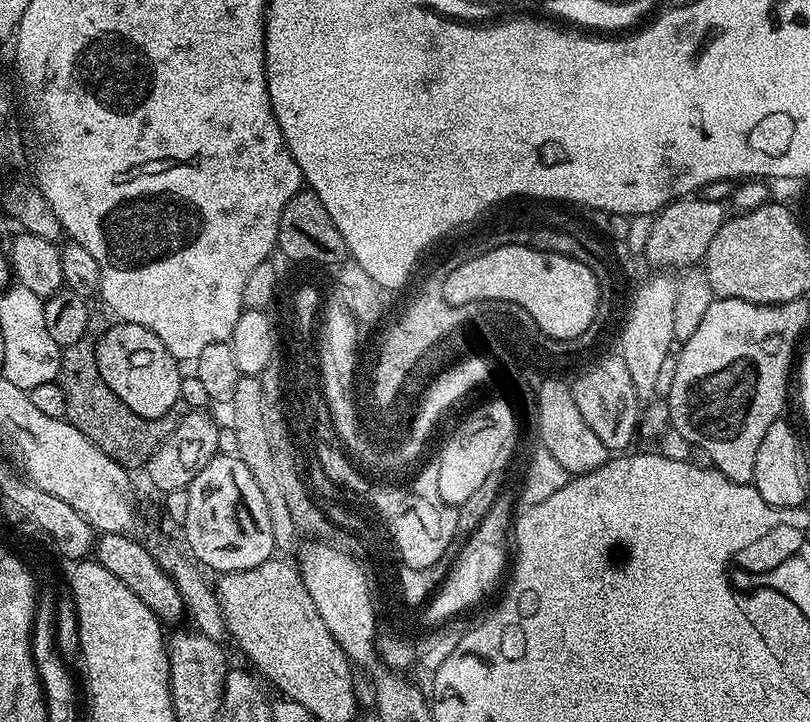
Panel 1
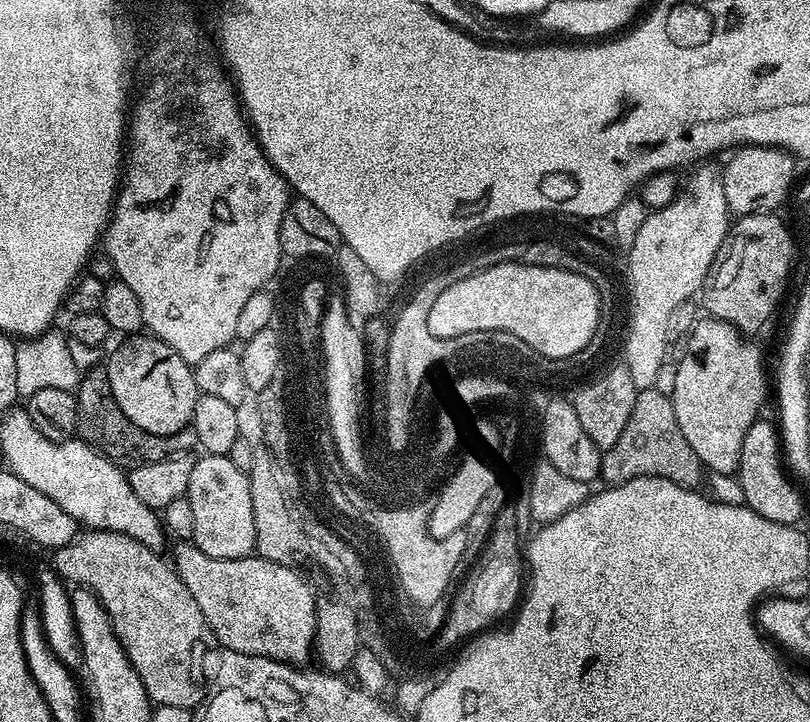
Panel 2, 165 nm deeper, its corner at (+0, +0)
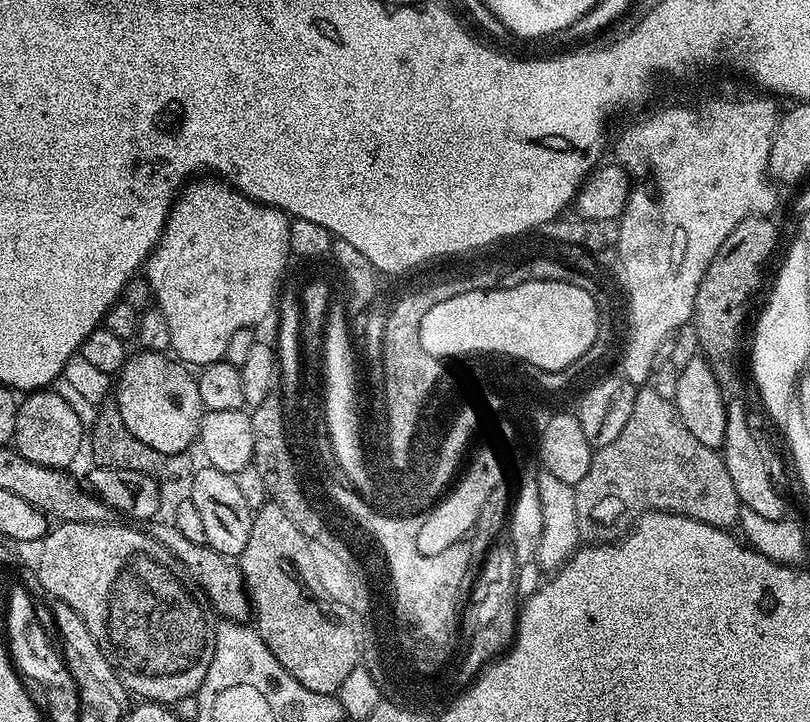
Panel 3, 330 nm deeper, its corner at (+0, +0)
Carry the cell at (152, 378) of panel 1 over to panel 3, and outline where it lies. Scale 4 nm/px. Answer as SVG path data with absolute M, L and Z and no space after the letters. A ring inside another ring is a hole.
M140 350L137 356L129 355L118 373L120 385L114 403L122 410L122 422L126 422L134 438L162 450L162 454L189 451L200 434L200 420L206 409L202 394L198 394L196 376L187 371L191 372L171 355Z

